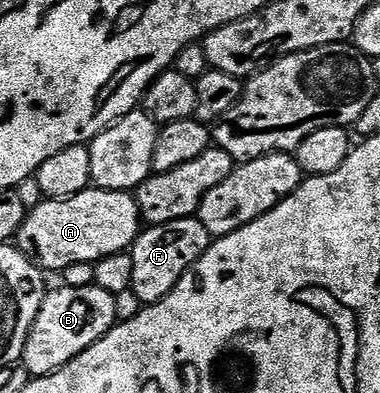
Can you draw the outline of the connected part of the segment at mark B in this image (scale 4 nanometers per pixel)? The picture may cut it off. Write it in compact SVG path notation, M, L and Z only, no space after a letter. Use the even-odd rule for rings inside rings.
M93 284L79 288L58 286L58 289L47 291L44 302L40 306L40 314L36 314L36 322L30 328L26 345L22 351L21 367L31 377L51 376L59 372L72 358L76 358L88 346L108 334L116 323L116 302L108 290L95 288Z

